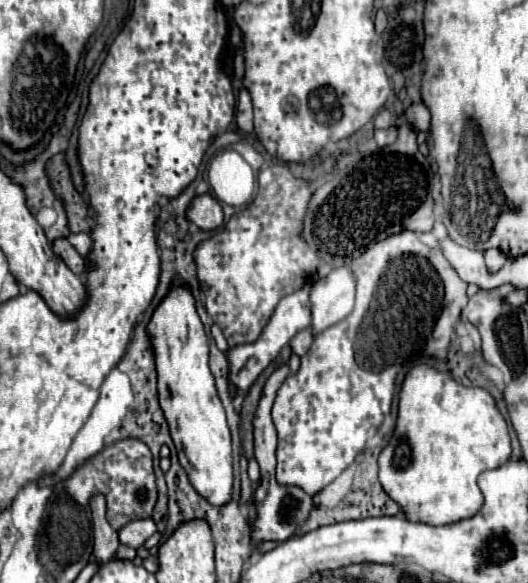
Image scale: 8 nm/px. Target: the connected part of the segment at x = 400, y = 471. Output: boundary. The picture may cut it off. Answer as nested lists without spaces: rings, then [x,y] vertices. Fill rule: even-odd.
[[[416,364],[402,382],[396,428],[390,442],[380,452],[378,476],[386,494],[402,506],[408,520],[438,526],[474,516],[484,502],[484,494],[476,484],[478,474],[504,464],[510,454],[512,446],[506,420],[496,408],[496,402],[488,390],[466,388],[456,382],[448,370]]]

